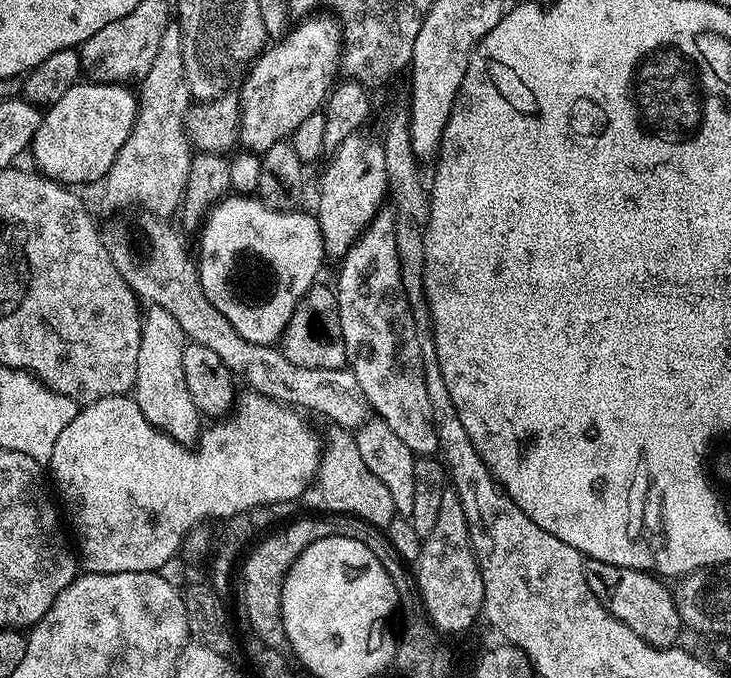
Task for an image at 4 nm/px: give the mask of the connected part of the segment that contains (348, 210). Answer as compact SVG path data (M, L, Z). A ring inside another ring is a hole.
M363 131L350 134L327 157L324 177L320 180L320 201L314 207L314 215L320 234L324 239L325 257L342 258L356 241L361 231L381 211L383 202L389 195L388 175L386 174L386 154L379 139L371 140Z

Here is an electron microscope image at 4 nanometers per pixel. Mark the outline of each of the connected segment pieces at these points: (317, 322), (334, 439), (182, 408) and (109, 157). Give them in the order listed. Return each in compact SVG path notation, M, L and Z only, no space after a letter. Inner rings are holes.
M323 282L310 286L304 295L290 322L286 326L283 336L278 341L278 347L294 366L310 366L311 368L343 368L348 363L346 346L342 338L342 322L338 314L336 293Z
M332 426L328 436L326 432L326 443L323 445L320 453L320 469L316 472L315 483L320 484L320 496L324 499L324 504L329 513L341 512L343 516L357 516L366 522L370 522L374 526L385 529L392 519L398 516L396 507L394 506L394 498L390 498L390 494L386 491L386 486L382 486L381 480L374 478L374 474L370 474L370 466L366 466L366 462L362 462L362 454L358 454L358 446L356 445L355 435L349 429L339 426Z
M149 305L142 316L138 367L135 375L133 399L138 402L143 416L155 428L162 429L180 444L193 445L202 431L202 414L187 389L183 373L182 355L187 344L187 336L174 314L156 305Z
M75 84L43 113L30 145L35 167L65 186L103 181L110 166L114 166L114 158L118 158L118 150L122 150L122 142L130 138L137 103L137 93L123 84Z

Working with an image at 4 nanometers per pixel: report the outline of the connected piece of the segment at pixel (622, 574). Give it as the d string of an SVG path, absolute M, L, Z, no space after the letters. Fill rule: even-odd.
M585 559L584 573L586 574L586 586L594 590L594 594L606 606L614 618L618 618L623 624L634 631L638 638L648 642L652 647L668 649L680 639L682 621L680 611L676 605L673 589L668 589L661 577L642 570L634 570L626 566L614 566L610 562L598 562Z

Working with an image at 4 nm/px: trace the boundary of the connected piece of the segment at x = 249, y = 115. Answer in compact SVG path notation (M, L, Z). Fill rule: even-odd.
M312 14L307 18L301 19L300 24L291 29L283 38L277 39L275 42L269 43L264 51L251 61L250 67L247 69L248 77L244 80L244 85L238 88L238 95L240 98L240 137L239 143L243 145L247 151L261 154L269 150L274 143L283 141L285 138L291 137L294 130L298 130L298 126L302 126L302 122L306 122L306 118L310 118L310 114L321 111L322 105L328 99L328 93L332 91L334 85L338 80L338 65L340 62L340 53L344 51L344 31L340 29L340 21L336 19L335 15L324 14L328 16L320 16L321 14Z

